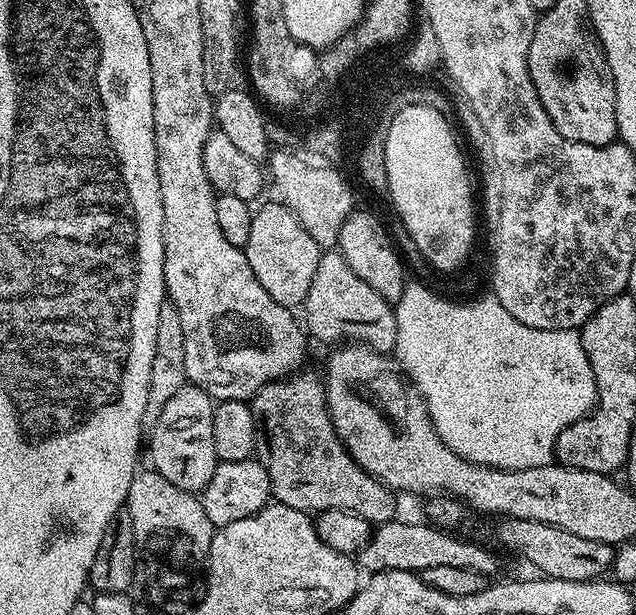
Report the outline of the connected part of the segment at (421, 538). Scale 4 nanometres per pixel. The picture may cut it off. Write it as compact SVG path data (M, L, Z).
M403 518L389 520L386 524L379 524L371 531L370 541L365 544L362 551L357 553L356 563L359 569L367 573L387 572L388 570L408 570L409 572L421 573L432 566L464 566L464 570L476 570L482 576L490 578L498 568L498 560L486 548L481 548L478 544L473 544L470 540L461 540L460 537L454 536L453 531L443 530L429 522L423 524L409 524Z

